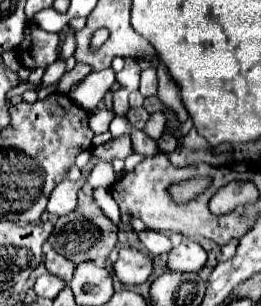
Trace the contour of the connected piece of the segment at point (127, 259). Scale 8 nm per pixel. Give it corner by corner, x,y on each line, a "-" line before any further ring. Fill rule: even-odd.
121,248
119,258
113,264
115,276
125,284
125,286
137,286
143,284
151,272
153,272
153,262
147,254
143,254
137,248

